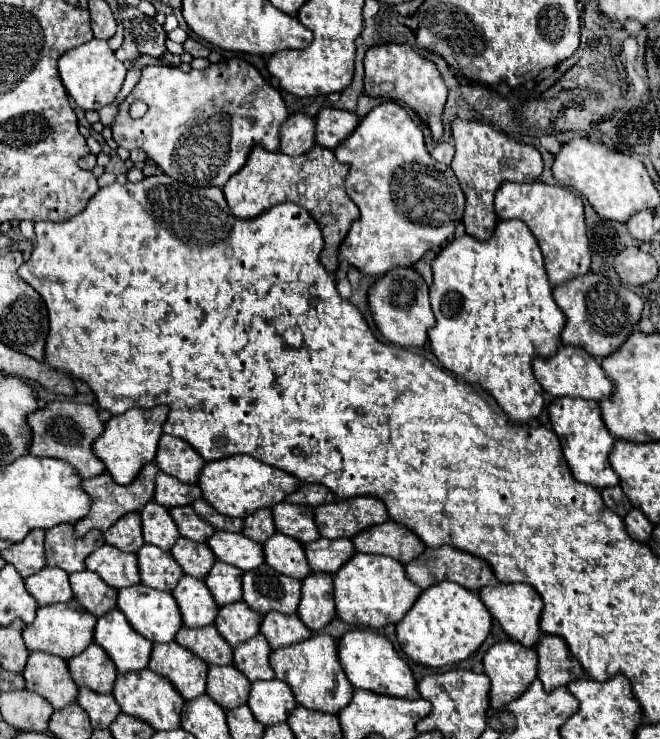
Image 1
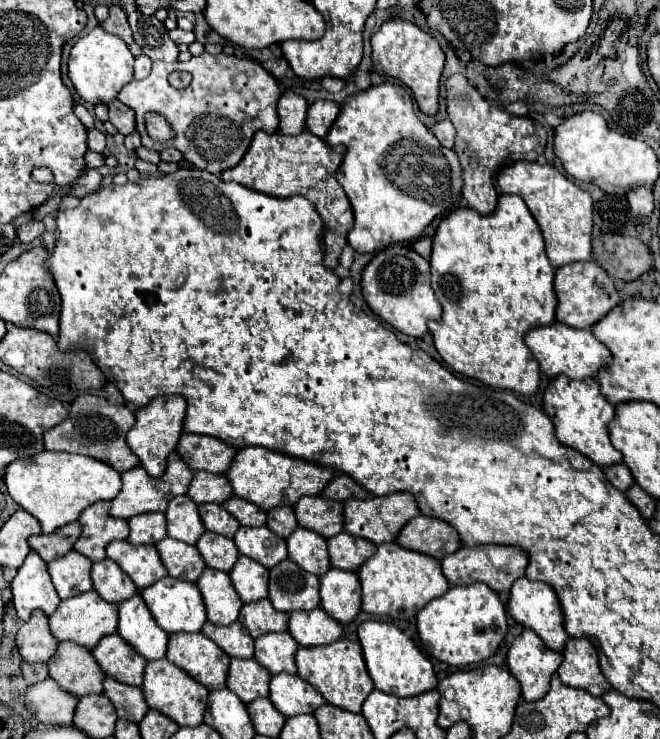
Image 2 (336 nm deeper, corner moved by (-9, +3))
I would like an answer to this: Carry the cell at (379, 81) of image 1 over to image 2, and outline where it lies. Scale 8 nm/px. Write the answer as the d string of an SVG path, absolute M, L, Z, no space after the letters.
M389 19L381 25L381 29L371 37L373 47L373 71L387 77L397 77L403 81L411 91L419 109L435 117L437 113L437 99L439 99L439 79L445 67L445 53L441 51L435 37L421 31L417 25L405 19Z

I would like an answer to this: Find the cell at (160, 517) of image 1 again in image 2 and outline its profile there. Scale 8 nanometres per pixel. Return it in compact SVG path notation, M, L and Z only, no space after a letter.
M187 495L173 497L167 505L165 517L167 517L167 535L173 539L181 539L183 543L195 545L197 539L205 533L205 527L199 519L199 511Z

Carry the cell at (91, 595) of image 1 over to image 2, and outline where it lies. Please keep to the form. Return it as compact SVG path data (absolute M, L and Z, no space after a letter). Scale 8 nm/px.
M103 559L93 565L91 569L93 589L107 601L107 603L121 603L137 593L133 581L119 569L119 565L111 559Z

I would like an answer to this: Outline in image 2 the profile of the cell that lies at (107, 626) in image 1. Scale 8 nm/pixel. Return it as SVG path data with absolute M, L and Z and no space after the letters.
M141 595L119 603L117 633L147 661L163 659L167 653L167 633L155 623Z

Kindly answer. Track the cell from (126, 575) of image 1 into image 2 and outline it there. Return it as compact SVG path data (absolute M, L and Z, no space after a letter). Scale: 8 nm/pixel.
M113 541L107 545L107 557L113 559L137 585L149 587L167 575L155 545L131 545L129 541Z

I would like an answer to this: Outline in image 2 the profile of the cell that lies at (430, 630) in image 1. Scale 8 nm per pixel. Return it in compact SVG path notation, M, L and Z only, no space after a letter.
M473 583L465 587L451 587L445 595L429 601L417 613L417 633L423 649L447 663L447 665L469 665L489 659L507 633L505 605L499 595L485 583Z

